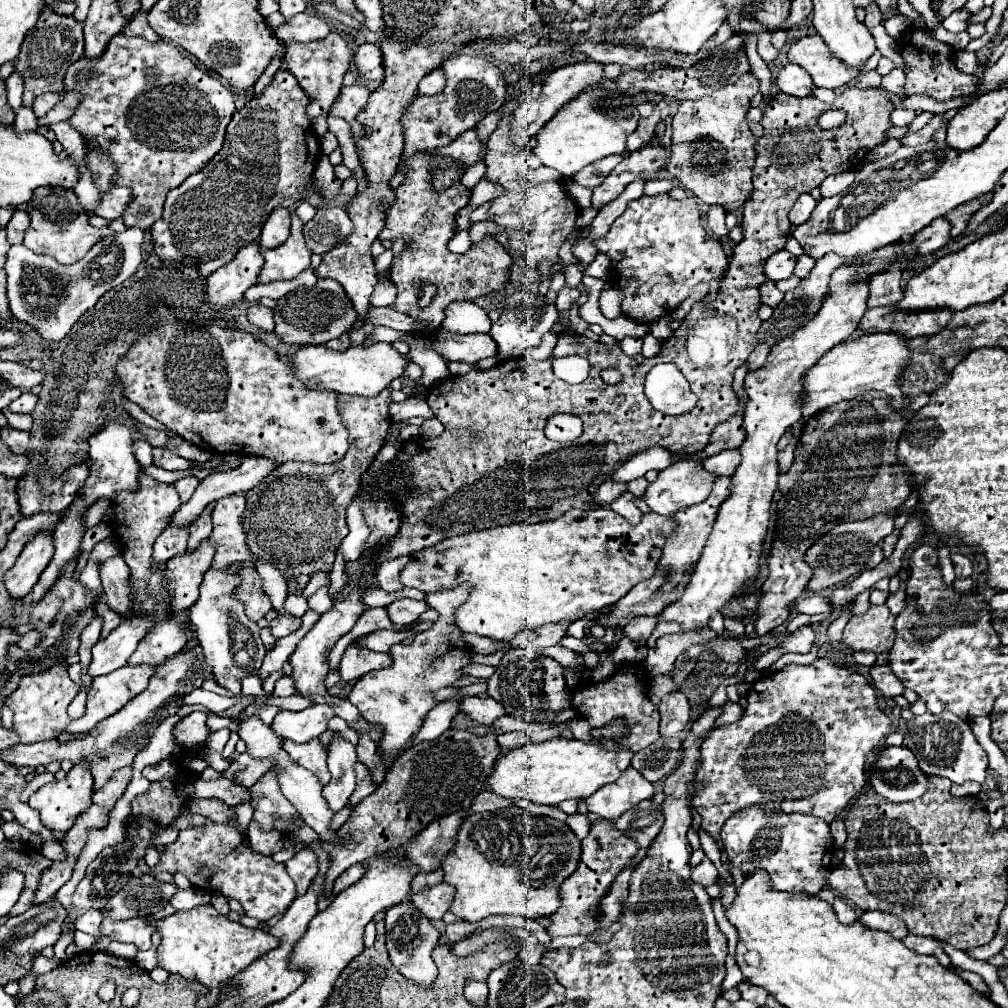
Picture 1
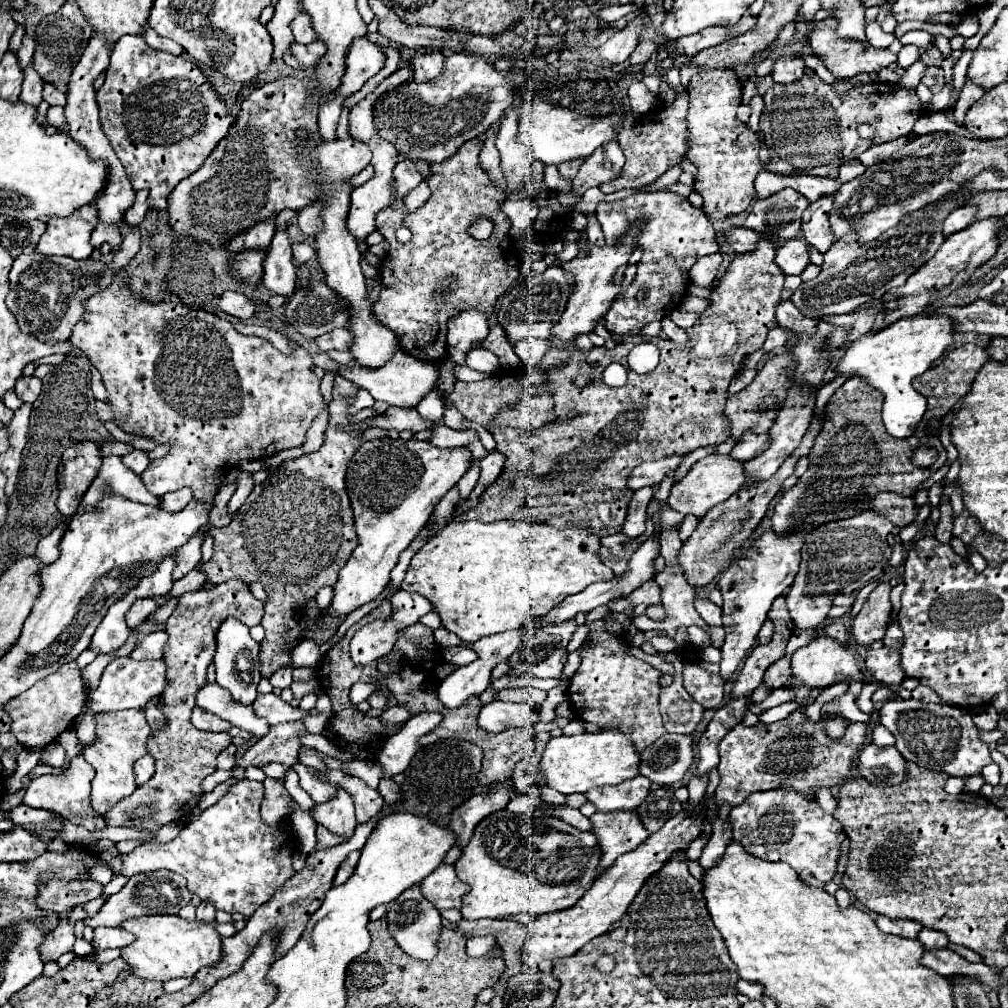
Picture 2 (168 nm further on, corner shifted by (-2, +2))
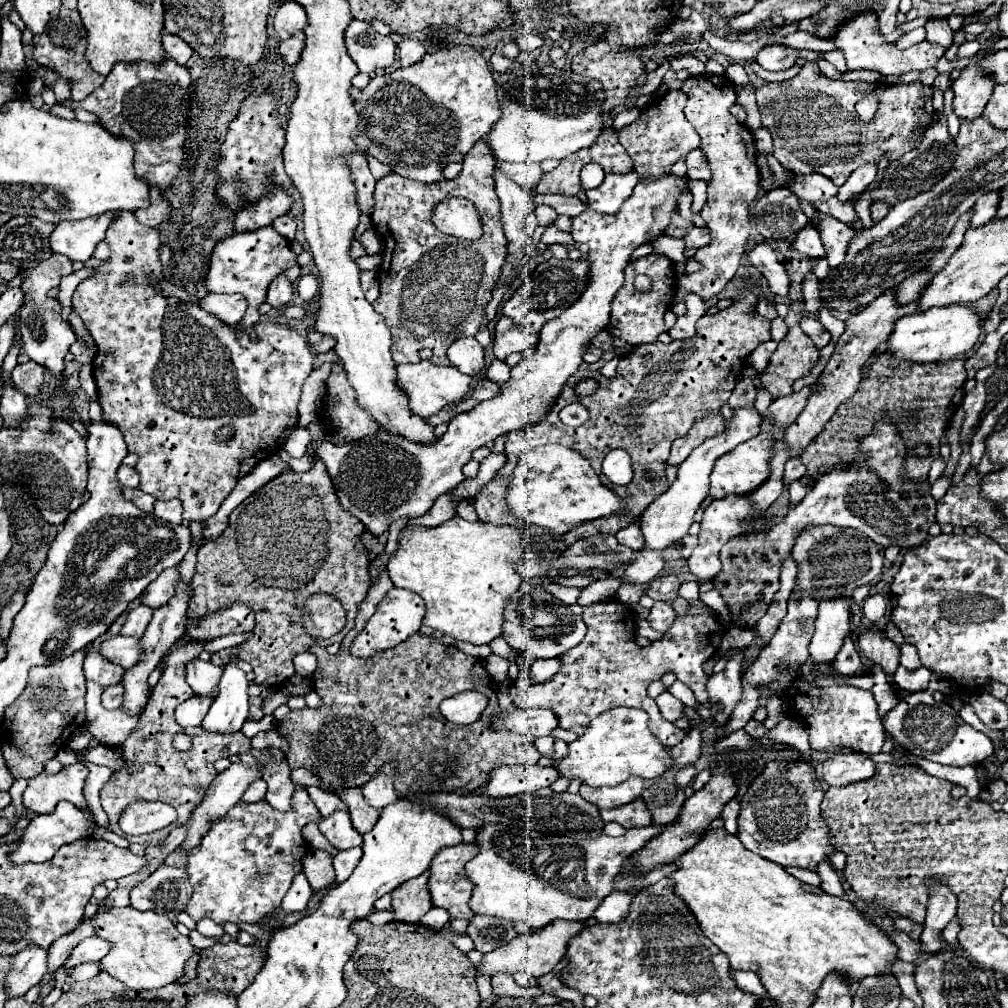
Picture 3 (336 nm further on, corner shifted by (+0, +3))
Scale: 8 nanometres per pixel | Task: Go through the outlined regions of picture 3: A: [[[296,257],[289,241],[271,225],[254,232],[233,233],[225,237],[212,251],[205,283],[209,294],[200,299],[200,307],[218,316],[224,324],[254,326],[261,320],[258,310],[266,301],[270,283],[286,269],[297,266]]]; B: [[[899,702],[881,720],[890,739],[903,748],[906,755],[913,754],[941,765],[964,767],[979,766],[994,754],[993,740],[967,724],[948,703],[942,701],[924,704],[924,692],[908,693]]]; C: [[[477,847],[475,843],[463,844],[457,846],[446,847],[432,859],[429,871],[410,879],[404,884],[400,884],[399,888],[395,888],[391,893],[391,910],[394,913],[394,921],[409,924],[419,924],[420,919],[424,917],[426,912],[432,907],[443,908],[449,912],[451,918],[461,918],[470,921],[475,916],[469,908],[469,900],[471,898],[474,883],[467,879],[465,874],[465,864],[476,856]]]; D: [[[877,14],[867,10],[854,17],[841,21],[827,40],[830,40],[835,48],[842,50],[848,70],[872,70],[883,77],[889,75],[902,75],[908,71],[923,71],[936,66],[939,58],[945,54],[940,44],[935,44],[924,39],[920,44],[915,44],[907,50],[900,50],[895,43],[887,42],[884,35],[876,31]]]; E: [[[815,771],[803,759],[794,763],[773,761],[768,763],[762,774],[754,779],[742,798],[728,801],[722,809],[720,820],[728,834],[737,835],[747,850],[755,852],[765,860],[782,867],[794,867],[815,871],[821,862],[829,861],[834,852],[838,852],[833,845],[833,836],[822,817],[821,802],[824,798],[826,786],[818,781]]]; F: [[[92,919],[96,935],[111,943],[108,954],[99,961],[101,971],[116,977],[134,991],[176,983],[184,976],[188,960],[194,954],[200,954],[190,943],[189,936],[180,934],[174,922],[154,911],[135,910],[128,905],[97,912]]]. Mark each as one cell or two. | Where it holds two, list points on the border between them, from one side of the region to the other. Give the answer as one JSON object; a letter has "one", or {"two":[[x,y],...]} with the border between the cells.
{"A":{"two":[[209,293],[238,292],[241,294],[247,302],[247,307],[239,321],[240,324]]},"B":"one","C":{"two":[[429,871],[427,889],[433,906]]},"D":"one","E":{"two":[[739,800],[739,811],[736,816],[737,834]]},"F":"one"}

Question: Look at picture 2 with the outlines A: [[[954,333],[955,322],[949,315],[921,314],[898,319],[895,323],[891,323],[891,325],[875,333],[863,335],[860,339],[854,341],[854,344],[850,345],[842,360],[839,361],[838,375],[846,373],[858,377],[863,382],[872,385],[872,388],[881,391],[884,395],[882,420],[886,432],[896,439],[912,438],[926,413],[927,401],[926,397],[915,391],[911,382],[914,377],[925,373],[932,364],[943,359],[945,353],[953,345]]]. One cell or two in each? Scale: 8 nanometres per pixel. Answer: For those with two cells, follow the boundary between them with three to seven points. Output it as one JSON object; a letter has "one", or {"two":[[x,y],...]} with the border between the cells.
{"A":"one"}

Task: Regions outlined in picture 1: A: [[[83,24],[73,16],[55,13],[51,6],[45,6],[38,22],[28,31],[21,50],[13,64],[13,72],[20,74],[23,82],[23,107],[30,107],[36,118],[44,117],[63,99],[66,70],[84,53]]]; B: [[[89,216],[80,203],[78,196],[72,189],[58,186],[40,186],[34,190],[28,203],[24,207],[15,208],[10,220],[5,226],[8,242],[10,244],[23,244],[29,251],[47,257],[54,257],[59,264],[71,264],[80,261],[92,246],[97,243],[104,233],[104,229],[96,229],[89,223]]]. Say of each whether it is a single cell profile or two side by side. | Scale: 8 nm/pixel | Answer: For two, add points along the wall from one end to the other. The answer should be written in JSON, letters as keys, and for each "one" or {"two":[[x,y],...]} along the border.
{"A":{"two":[[62,94],[57,91],[44,92],[33,101],[31,108]]},"B":{"two":[[24,207],[28,217],[28,226],[23,234],[22,243]]}}

